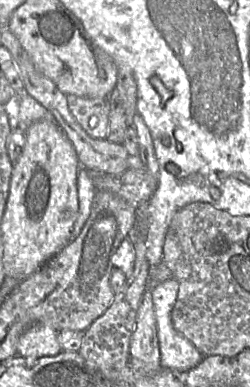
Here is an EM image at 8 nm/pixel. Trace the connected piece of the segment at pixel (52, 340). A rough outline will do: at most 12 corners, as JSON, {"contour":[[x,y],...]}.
{"contour":[[34,323],[20,336],[17,355],[37,359],[63,351],[58,331]]}

